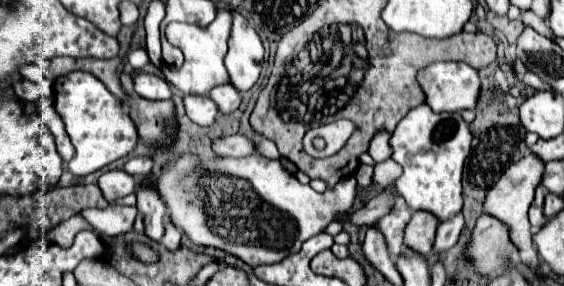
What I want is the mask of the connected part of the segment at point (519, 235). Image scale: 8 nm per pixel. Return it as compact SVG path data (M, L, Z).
M528 153L526 157L522 157L520 161L512 163L504 175L498 179L498 183L488 191L486 195L486 203L484 203L484 211L490 213L492 217L500 219L502 223L506 223L510 227L510 237L514 241L514 245L520 249L520 259L522 263L526 263L528 267L538 267L540 259L538 253L532 247L532 239L530 239L530 223L528 223L528 209L534 201L536 195L536 187L542 185L542 173L544 173L544 161L540 161L540 157L536 157L534 153Z

